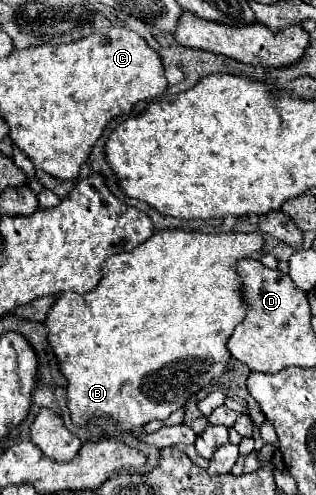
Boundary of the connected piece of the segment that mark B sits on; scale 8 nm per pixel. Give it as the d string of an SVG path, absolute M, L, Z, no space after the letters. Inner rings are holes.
M160 230L132 252L106 258L104 276L92 292L60 294L46 318L46 326L48 342L68 380L72 422L86 424L90 416L106 414L112 416L120 428L134 430L152 420L168 418L184 406L190 396L220 378L232 358L228 340L248 312L236 264L262 250L264 236L260 232L202 234Z

